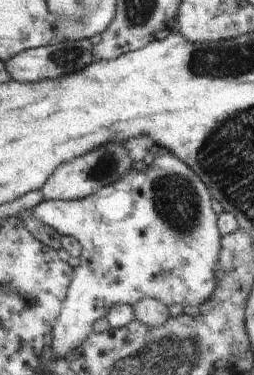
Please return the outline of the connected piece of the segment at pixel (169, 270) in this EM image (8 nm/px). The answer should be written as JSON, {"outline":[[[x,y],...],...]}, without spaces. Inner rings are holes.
{"outline":[[[156,152],[153,162],[142,172],[132,170],[96,194],[78,200],[45,200],[32,208],[32,213],[61,236],[71,235],[83,249],[82,262],[74,268],[72,285],[64,301],[60,319],[52,331],[52,353],[55,358],[71,356],[91,337],[93,325],[107,317],[114,305],[134,306],[143,298],[160,299],[167,305],[204,304],[215,291],[216,271],[223,235],[211,201],[212,193],[205,182],[187,163],[171,152]]]}

